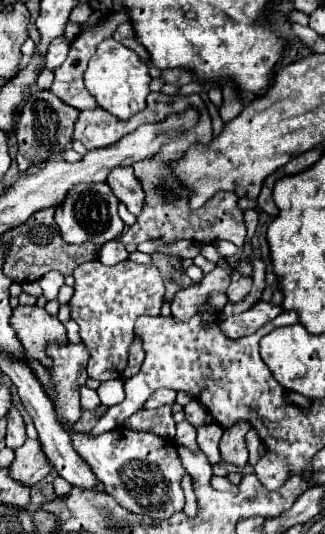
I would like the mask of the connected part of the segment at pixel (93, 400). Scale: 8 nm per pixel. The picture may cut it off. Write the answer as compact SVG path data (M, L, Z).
M81 386L79 388L79 394L81 394L81 406L83 408L95 408L95 406L99 406L99 396L97 396L97 392L95 390L91 390L89 386Z

